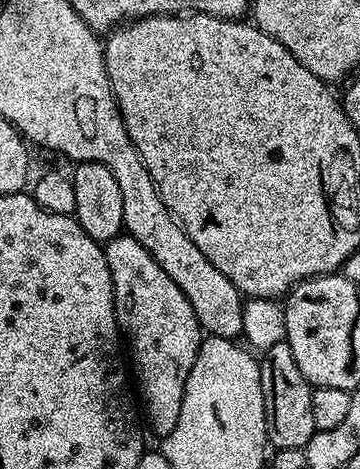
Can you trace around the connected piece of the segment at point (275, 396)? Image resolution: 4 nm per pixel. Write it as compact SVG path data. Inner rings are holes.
M286 342L272 343L266 349L261 360L261 386L265 394L265 410L267 411L267 438L272 449L302 448L316 430L313 426L313 385L297 370L297 362L293 358L293 350Z

